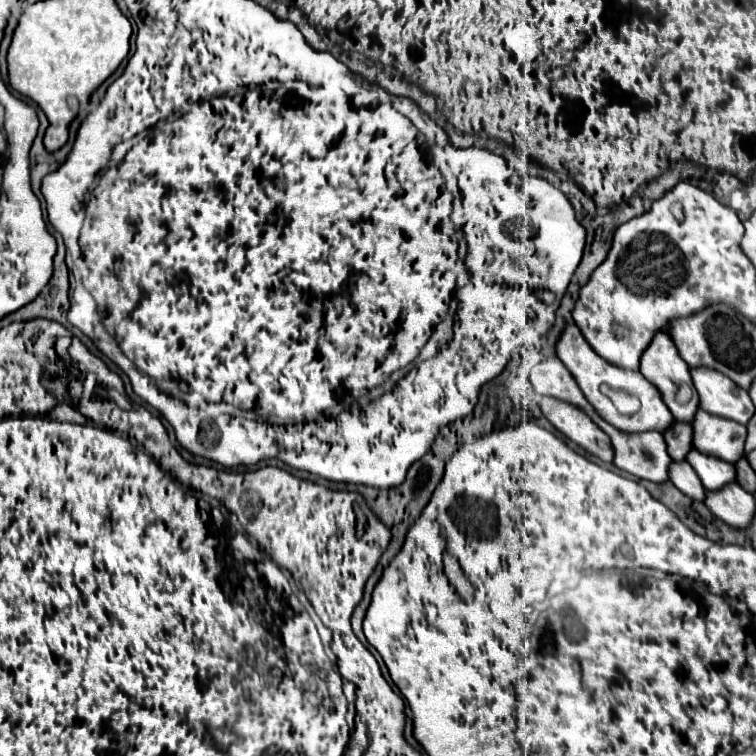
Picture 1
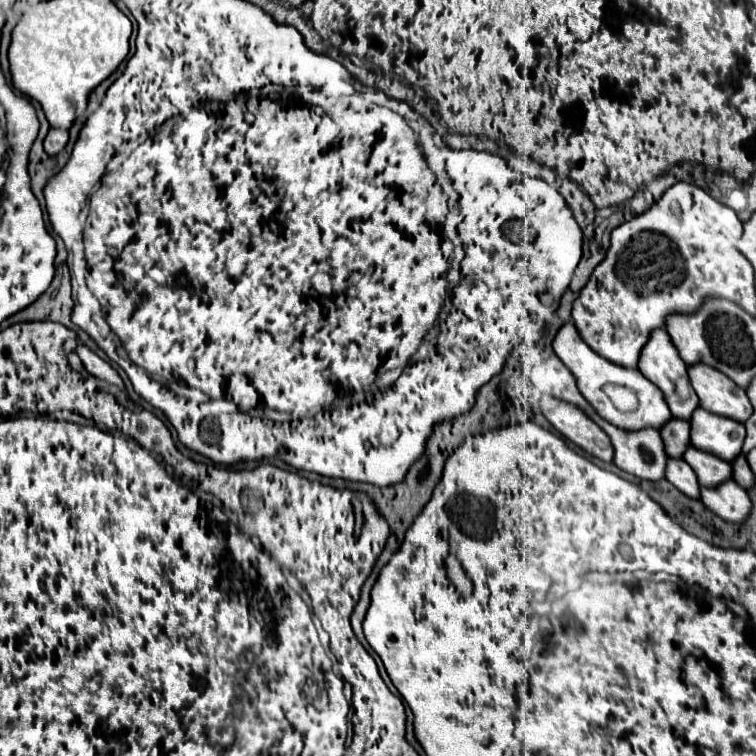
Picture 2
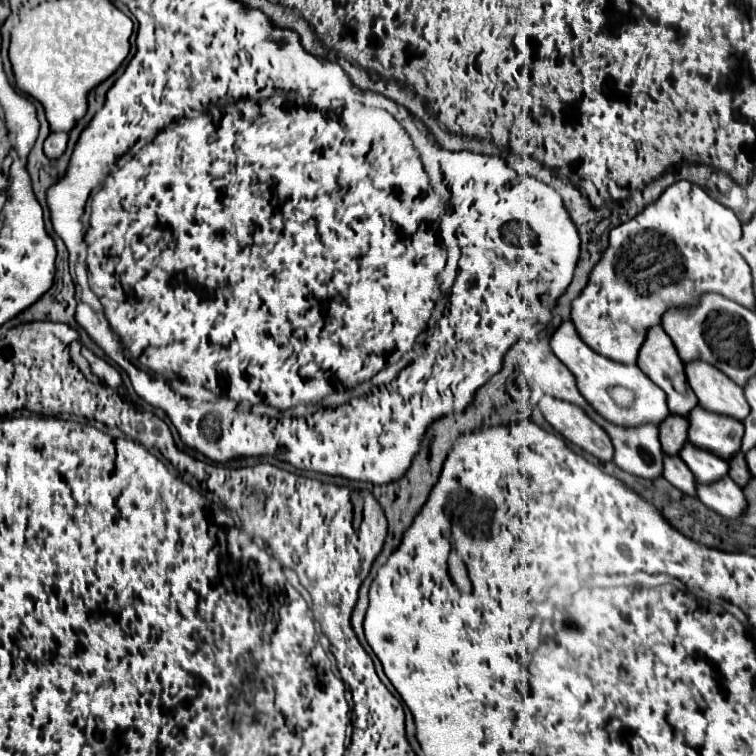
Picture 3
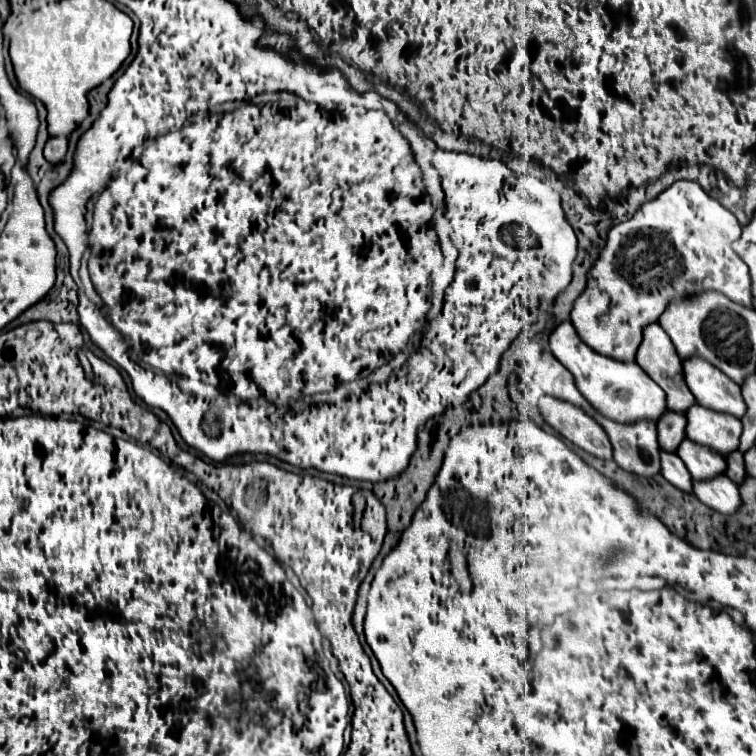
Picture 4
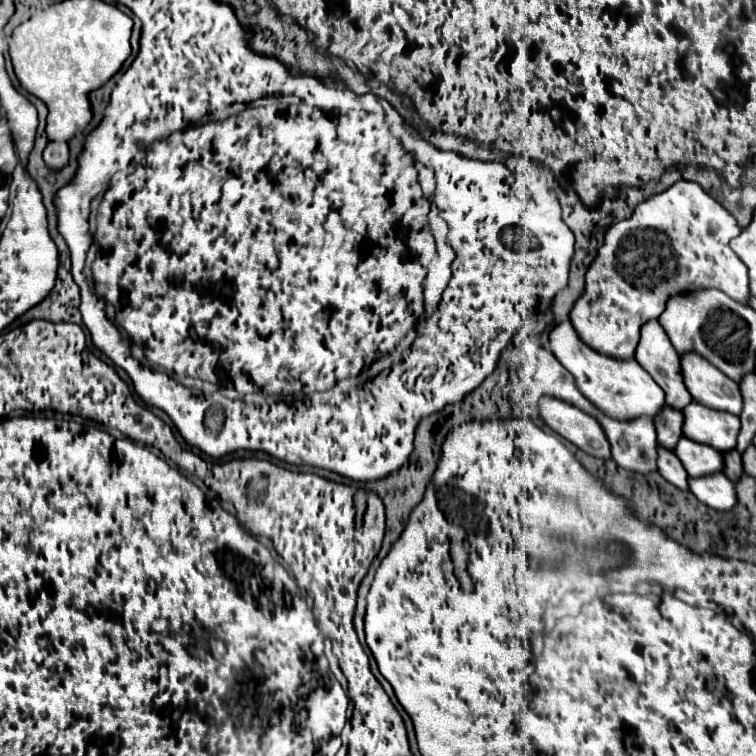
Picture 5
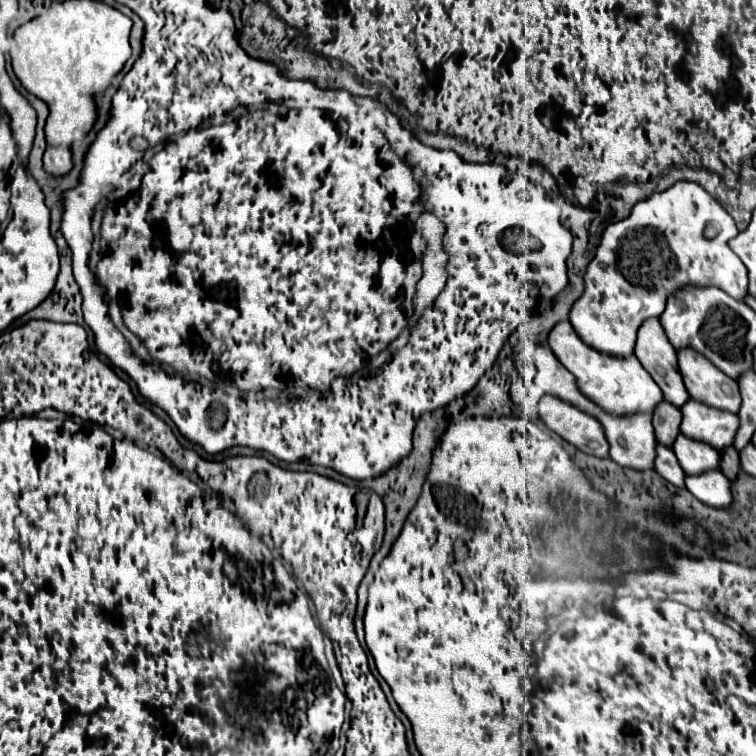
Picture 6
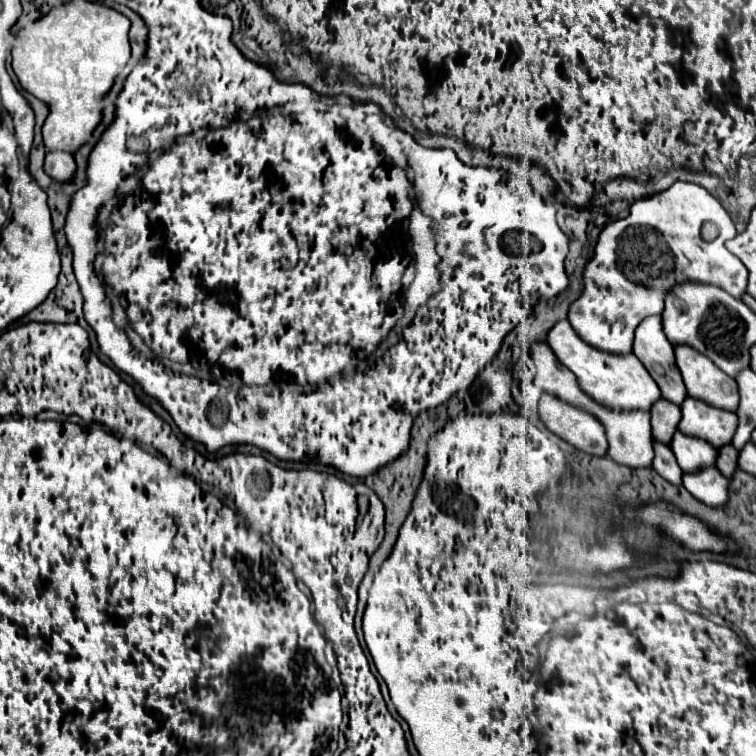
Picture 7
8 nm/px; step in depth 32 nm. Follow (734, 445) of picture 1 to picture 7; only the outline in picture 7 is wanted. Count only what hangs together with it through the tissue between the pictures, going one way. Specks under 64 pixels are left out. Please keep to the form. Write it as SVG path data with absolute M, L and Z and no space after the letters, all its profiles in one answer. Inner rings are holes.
M690 396L680 404L680 408L682 408L682 420L678 424L680 432L708 440L714 448L732 442L732 432L736 432L734 412L714 408Z

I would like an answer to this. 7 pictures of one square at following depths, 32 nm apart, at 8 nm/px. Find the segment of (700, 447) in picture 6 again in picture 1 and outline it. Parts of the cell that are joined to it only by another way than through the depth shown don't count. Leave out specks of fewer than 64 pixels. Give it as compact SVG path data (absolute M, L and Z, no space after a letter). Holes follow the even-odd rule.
M692 448L686 454L686 462L694 468L694 472L698 474L698 478L706 490L718 490L736 480L734 464L728 464L716 456L702 454L696 448Z

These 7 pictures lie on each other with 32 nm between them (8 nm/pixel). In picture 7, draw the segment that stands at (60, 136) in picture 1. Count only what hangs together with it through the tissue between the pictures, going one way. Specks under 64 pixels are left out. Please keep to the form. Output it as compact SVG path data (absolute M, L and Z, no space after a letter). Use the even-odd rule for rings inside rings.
M48 152L46 154L44 170L56 182L72 182L74 172L76 172L76 162L74 162L72 154L66 154L66 152Z

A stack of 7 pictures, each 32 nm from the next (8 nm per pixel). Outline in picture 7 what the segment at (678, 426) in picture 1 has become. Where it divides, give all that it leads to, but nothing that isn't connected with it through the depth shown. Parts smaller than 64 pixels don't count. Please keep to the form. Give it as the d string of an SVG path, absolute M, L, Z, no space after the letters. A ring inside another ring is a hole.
M660 398L656 400L656 404L652 406L650 410L650 424L652 424L652 436L654 440L658 442L664 442L664 444L670 444L674 432L678 430L678 424L680 424L680 406Z

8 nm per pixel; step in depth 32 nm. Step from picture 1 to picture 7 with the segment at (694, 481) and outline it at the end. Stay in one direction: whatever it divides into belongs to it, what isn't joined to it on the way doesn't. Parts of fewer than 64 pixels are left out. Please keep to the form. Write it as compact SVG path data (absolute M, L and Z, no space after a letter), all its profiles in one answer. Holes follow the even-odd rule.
M654 442L654 460L652 460L652 468L670 484L682 484L682 474L680 466L676 464L676 458L672 456L670 446L662 444L662 442Z

